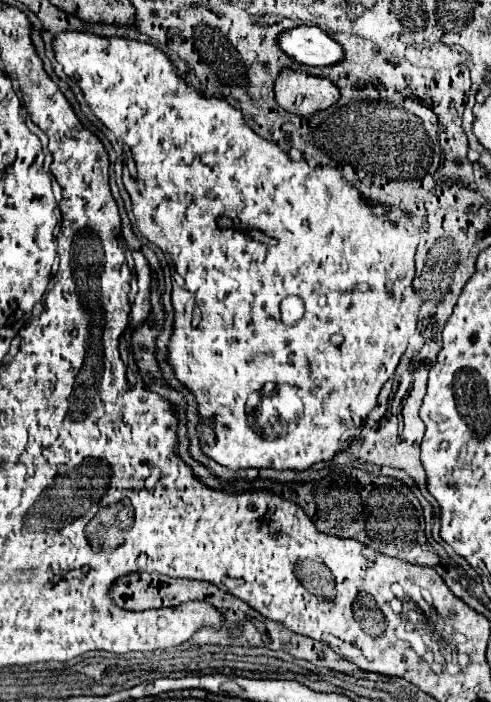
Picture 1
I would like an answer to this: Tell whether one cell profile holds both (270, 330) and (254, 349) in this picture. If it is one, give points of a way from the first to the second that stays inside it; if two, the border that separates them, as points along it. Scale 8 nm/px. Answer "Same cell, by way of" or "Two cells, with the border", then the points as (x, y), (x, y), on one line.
Same cell, by way of (260, 338)

